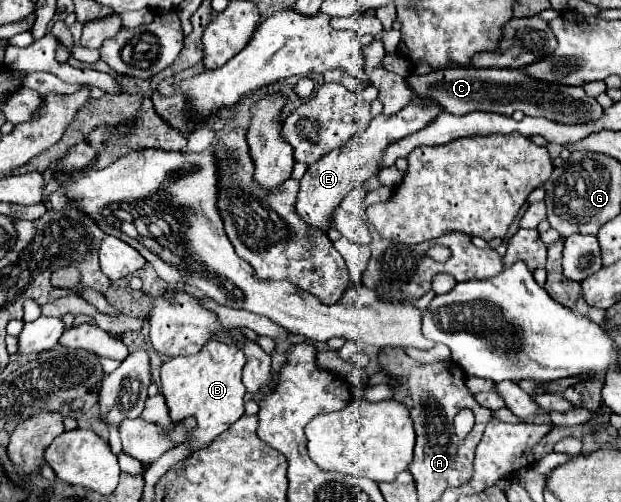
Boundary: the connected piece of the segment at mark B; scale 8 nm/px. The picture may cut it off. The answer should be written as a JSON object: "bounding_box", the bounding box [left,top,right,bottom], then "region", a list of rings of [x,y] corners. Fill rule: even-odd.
{"bounding_box":[162,328,246,450],"region":[[[226,328],[226,334],[236,340],[238,346],[212,338],[200,348],[200,352],[192,356],[176,356],[162,364],[162,394],[170,410],[170,418],[174,422],[184,420],[186,416],[194,416],[198,420],[198,428],[188,438],[194,450],[210,444],[218,434],[228,430],[228,426],[244,416],[246,388],[242,384],[242,370],[246,358],[240,344],[246,342],[246,334],[244,328]]]}

